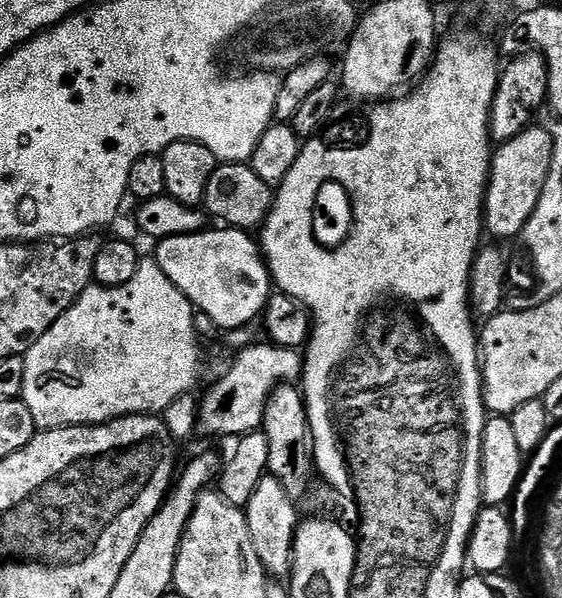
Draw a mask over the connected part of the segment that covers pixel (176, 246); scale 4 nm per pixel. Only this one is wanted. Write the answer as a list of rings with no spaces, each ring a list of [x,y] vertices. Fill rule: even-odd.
[[[207,227],[201,233],[188,235],[172,235],[163,237],[157,242],[158,250],[152,253],[153,260],[164,271],[191,305],[199,314],[202,313],[214,325],[219,325],[222,331],[245,330],[249,321],[263,316],[266,304],[270,302],[272,292],[272,278],[270,270],[266,268],[265,260],[257,240],[254,241],[249,232],[244,229],[229,227]]]

